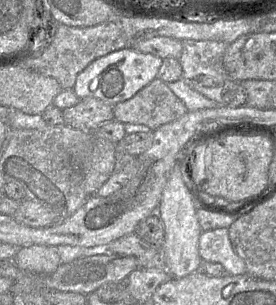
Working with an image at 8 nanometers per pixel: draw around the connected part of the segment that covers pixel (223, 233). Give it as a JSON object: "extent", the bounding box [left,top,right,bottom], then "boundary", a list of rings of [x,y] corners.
{"extent":[199,228,247,275],"boundary":[[[228,228],[202,231],[199,239],[199,255],[203,261],[220,263],[229,275],[247,273],[244,260],[232,247]]]}

